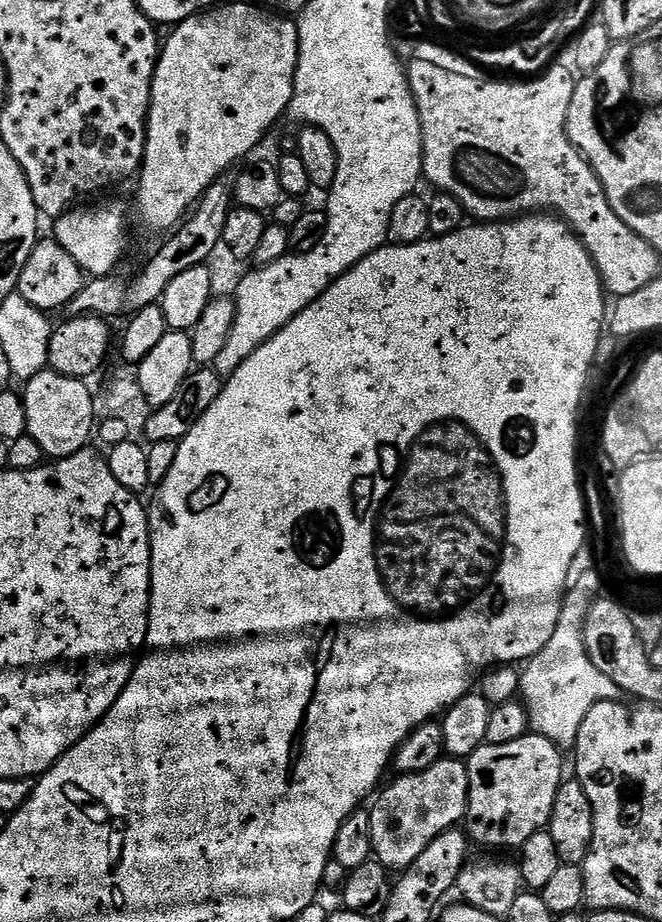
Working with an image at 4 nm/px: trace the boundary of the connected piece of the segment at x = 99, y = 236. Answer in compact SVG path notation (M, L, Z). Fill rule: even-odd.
M96 204L93 208L80 209L73 207L55 221L56 232L54 239L59 242L64 250L70 253L70 258L78 262L80 269L89 277L106 276L117 271L120 259L128 248L128 220L124 217L124 208L120 204Z

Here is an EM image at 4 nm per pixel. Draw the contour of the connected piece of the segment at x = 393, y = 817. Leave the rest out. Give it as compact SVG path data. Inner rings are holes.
M441 758L426 770L405 772L395 778L388 789L385 787L375 797L376 805L371 805L370 838L375 859L389 870L403 870L411 866L434 838L463 821L468 812L470 778L468 765L460 758Z

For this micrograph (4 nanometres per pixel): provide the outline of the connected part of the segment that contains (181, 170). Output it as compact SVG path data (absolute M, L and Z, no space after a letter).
M255 3L224 4L196 13L189 20L171 29L172 37L165 39L156 62L156 73L152 79L152 104L148 107L148 141L144 144L144 162L140 165L136 184L136 220L148 232L173 231L189 215L190 209L200 203L201 196L223 172L229 171L243 156L248 156L264 140L264 135L280 120L280 115L289 111L294 94L294 78L300 57L300 29L295 19L272 10L265 10Z

